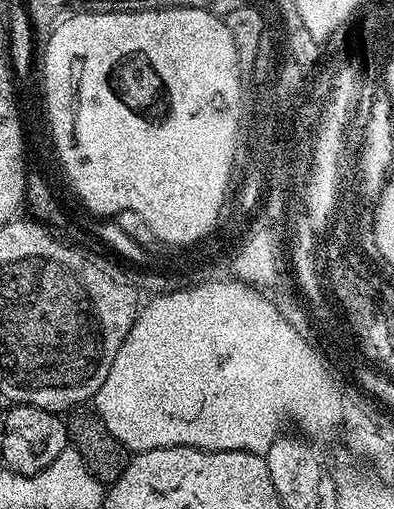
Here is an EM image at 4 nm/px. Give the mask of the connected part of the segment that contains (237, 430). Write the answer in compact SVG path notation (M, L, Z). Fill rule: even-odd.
M216 284L211 287L199 288L195 292L181 293L179 296L169 296L160 303L153 304L146 312L137 316L130 334L126 334L126 342L118 350L114 358L114 366L110 366L110 374L106 374L106 382L98 386L94 397L95 415L114 434L119 444L133 453L149 452L159 448L201 448L203 452L221 452L222 450L242 450L243 452L267 453L268 448L276 441L277 436L284 432L281 421L287 416L298 418L304 428L312 432L321 432L329 429L338 415L338 393L333 381L325 375L324 367L316 359L302 340L297 339L296 332L281 320L260 296L252 296L248 288L236 288L236 284Z

